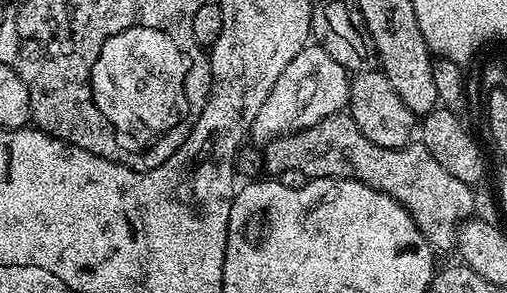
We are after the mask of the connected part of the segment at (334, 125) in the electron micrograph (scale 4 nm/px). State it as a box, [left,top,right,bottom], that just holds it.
[263,111,476,250]

